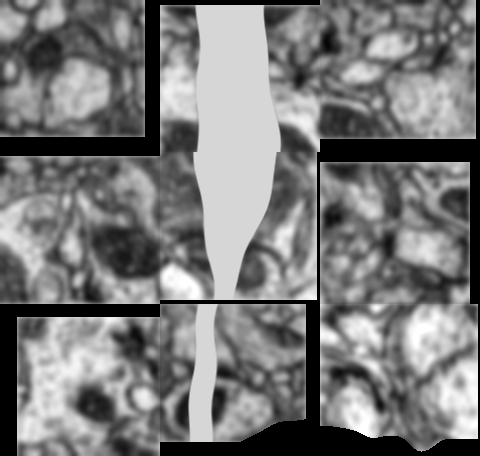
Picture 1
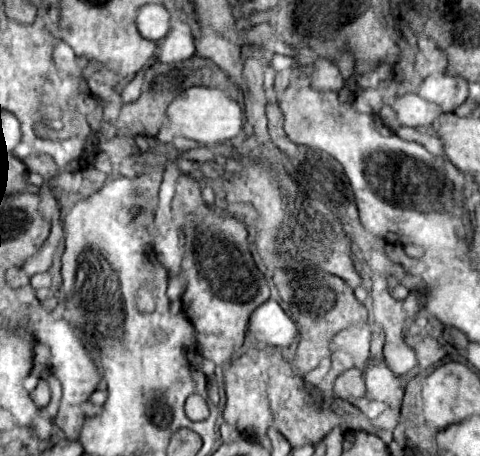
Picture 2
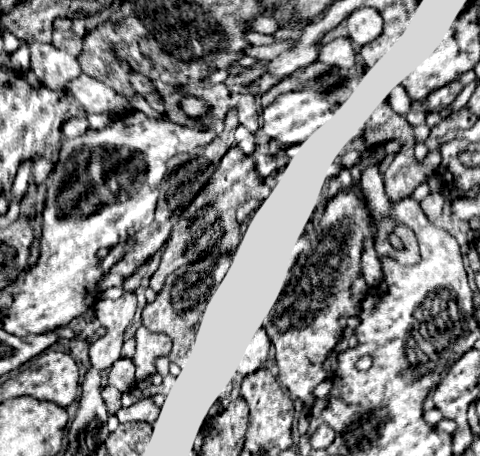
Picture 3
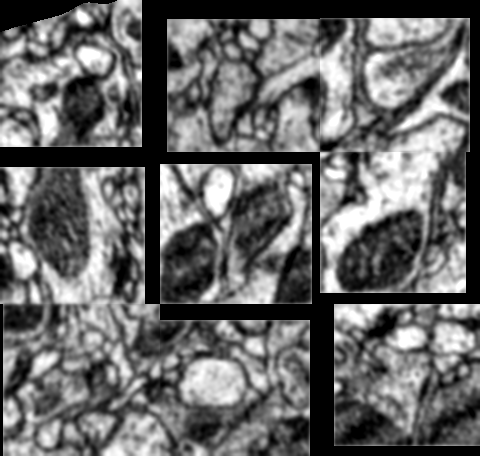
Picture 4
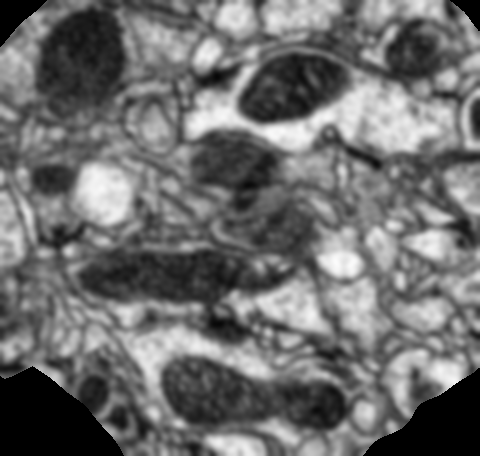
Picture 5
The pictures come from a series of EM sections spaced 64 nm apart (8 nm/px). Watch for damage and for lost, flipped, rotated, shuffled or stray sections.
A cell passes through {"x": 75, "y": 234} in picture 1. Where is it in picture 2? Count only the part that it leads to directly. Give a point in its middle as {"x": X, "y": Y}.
{"x": 170, "y": 255}

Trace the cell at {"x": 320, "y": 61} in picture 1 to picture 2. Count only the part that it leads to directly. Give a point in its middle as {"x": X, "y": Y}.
{"x": 371, "y": 102}

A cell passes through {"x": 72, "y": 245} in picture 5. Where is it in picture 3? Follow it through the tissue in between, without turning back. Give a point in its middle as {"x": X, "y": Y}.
{"x": 430, "y": 306}

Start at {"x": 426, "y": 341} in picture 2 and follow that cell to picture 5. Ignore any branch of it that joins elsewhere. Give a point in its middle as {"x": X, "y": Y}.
{"x": 427, "y": 188}

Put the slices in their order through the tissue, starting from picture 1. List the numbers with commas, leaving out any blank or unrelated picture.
1, 2, 3, 4, 5

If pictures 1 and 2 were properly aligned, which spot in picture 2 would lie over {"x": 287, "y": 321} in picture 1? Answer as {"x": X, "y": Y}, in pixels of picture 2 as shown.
{"x": 333, "y": 377}

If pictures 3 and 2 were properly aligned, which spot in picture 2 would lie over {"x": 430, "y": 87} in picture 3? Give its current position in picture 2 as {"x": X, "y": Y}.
{"x": 114, "y": 71}

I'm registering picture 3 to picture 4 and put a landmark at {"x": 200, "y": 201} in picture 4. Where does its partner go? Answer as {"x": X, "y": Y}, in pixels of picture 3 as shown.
{"x": 268, "y": 349}

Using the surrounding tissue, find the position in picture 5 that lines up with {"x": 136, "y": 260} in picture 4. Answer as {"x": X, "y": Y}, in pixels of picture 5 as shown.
{"x": 231, "y": 311}

